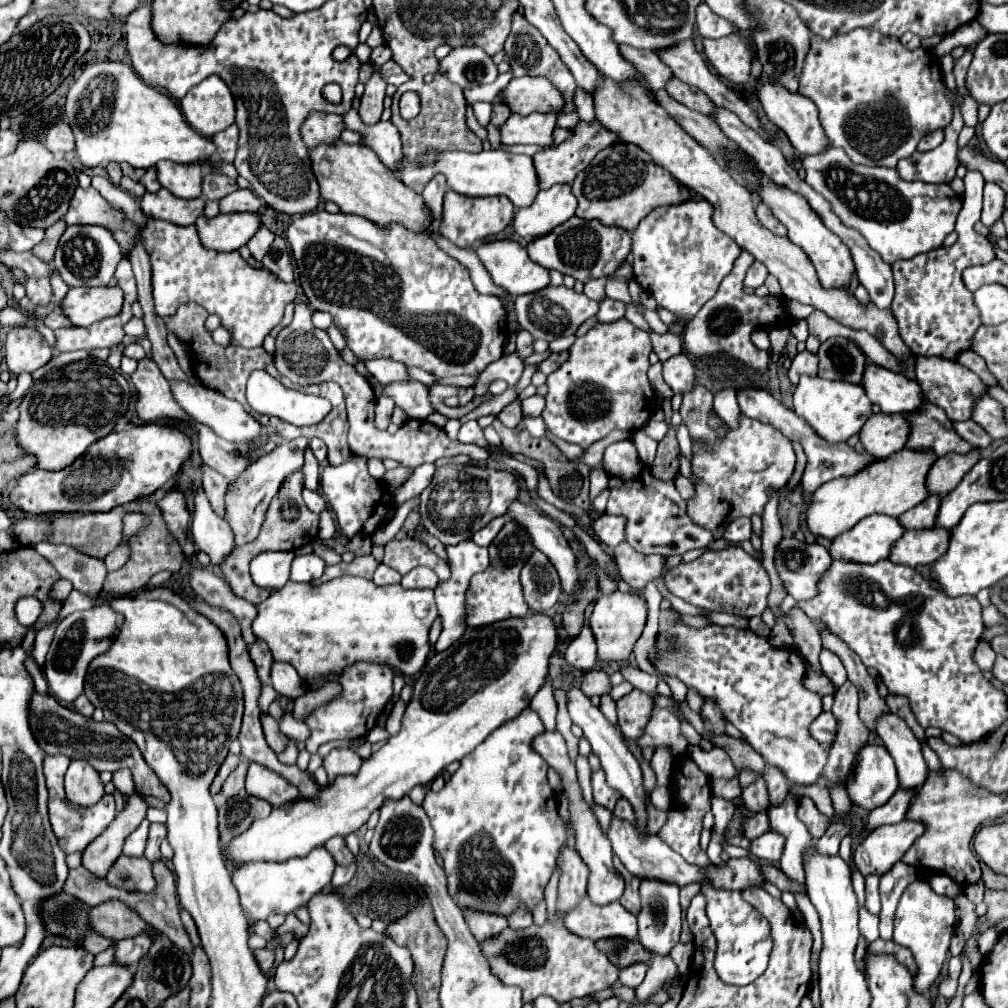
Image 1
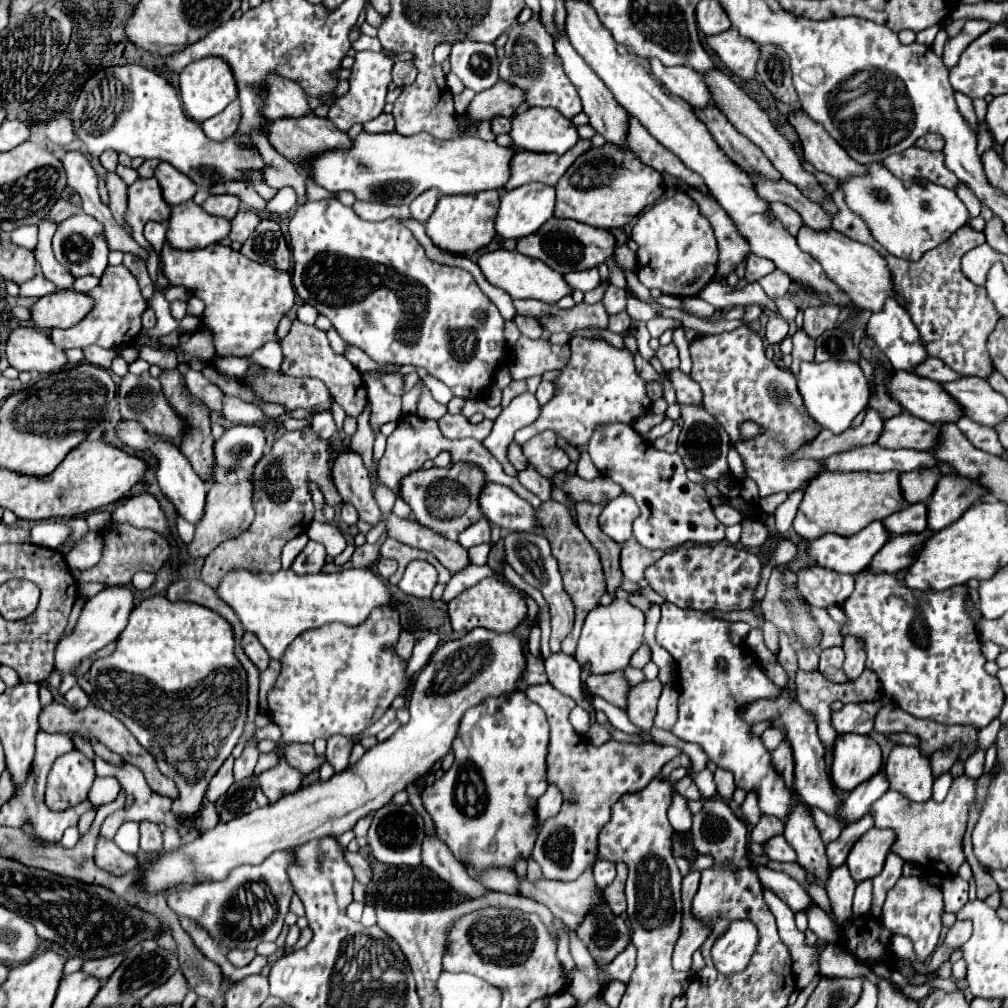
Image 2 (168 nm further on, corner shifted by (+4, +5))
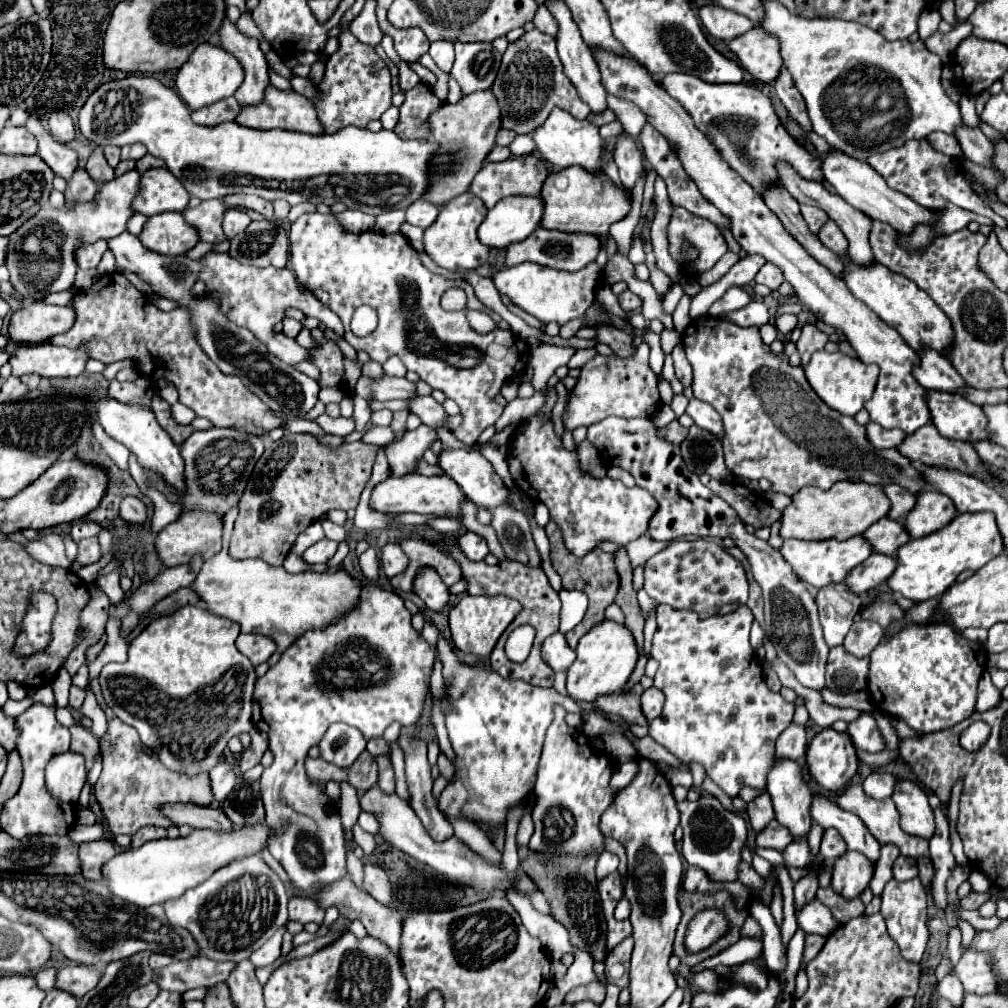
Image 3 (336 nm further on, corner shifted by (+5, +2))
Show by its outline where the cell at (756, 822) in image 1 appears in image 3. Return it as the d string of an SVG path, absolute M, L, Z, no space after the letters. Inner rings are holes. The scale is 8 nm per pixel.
M772 820L764 830L756 834L756 848L774 848L774 850L784 850L788 842L792 842L792 836L784 826L780 826L776 820Z

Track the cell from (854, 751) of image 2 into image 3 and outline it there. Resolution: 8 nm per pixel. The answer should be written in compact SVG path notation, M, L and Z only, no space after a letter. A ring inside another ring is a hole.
M832 728L814 736L806 750L806 764L812 778L824 790L844 790L858 774L858 754L846 732Z

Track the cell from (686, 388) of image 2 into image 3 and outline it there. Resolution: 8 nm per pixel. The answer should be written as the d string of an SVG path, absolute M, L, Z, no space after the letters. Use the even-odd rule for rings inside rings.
M692 398L688 402L688 408L686 408L686 414L694 420L696 426L700 428L706 428L706 430L712 430L714 434L722 436L722 422L720 422L720 416L718 412L708 404L708 402L702 402L698 398Z

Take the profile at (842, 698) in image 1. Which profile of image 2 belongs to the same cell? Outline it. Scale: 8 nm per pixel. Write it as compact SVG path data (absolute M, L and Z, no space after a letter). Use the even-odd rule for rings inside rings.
M847 635L843 639L843 649L845 649L843 671L849 679L857 679L865 669L865 647L857 637Z

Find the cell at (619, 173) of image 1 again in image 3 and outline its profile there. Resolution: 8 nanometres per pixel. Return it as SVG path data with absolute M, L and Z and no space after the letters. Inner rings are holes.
M570 166L554 172L544 182L542 198L546 202L544 228L562 232L586 232L606 236L614 222L626 218L632 210L632 192L626 186L616 186L604 172L588 172L582 166Z

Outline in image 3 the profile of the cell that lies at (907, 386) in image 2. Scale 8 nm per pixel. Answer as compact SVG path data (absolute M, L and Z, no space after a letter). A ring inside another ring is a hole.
M928 390L926 404L932 416L932 424L946 438L956 438L956 440L988 438L986 432L988 420L982 408L968 402L966 398L942 390Z

